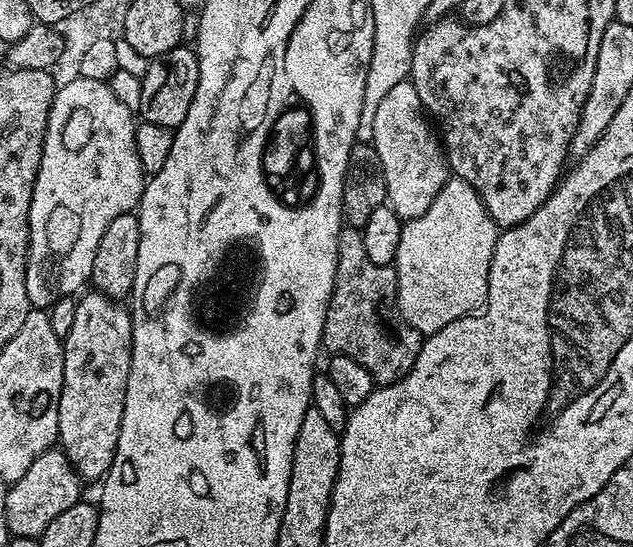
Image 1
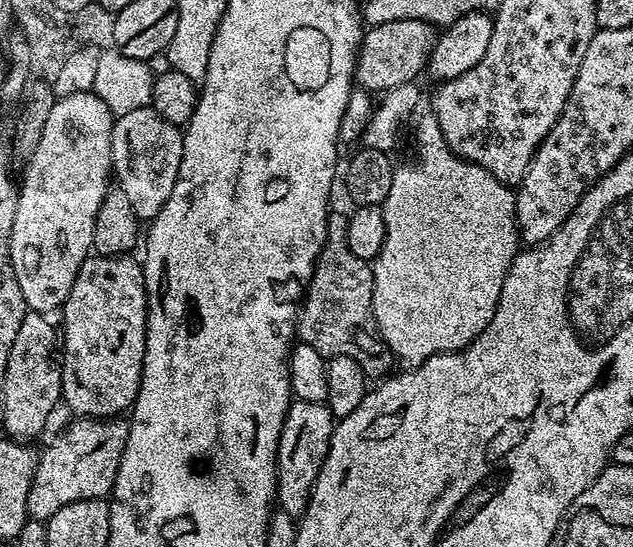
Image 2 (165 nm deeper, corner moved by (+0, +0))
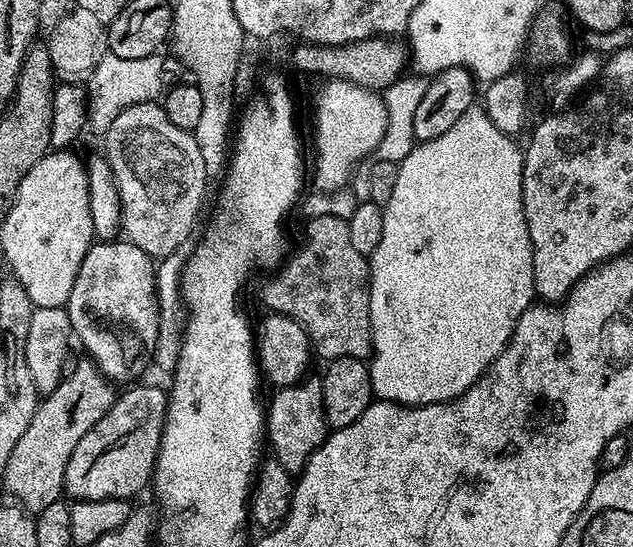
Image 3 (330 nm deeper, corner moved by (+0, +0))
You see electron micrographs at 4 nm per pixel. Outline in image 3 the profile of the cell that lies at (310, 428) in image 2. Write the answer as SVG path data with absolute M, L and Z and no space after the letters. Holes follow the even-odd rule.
M305 378L289 388L277 388L271 394L272 401L266 404L266 440L272 443L274 458L293 474L304 471L306 462L324 445L324 437L330 429L324 419L322 383L319 379Z

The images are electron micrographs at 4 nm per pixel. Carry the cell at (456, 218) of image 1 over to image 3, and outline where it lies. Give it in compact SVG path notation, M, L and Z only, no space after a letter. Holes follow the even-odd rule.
M473 106L466 110L466 114L462 114L462 118L458 118L458 122L454 122L454 126L450 126L450 130L446 130L446 134L438 134L438 138L417 143L409 156L399 163L398 183L394 185L394 194L390 194L387 204L383 205L384 221L382 222L382 242L378 242L378 250L374 250L374 254L370 257L370 283L368 293L370 294L373 353L370 357L368 373L372 379L372 395L376 400L388 400L391 404L403 404L405 406L419 406L422 404L445 404L448 400L456 399L457 396L462 395L470 386L474 386L474 382L478 382L478 378L500 357L502 350L508 344L508 339L514 334L514 326L518 322L518 318L522 318L525 310L532 307L534 297L536 296L536 287L534 286L534 266L532 265L532 243L530 242L530 234L528 233L526 214L522 206L524 148L521 145L516 145L516 143L517 141L513 137L506 135L502 130L498 130L498 126L494 126L494 122L490 122L488 113L484 111L483 107Z

